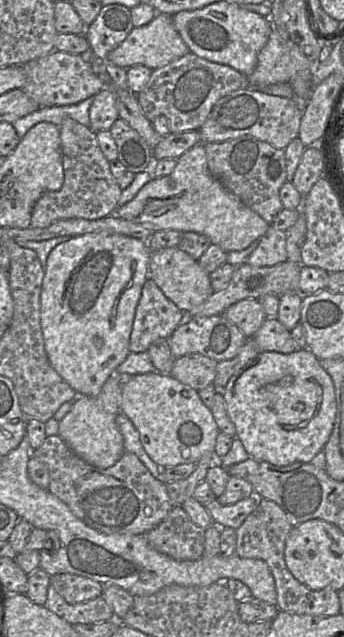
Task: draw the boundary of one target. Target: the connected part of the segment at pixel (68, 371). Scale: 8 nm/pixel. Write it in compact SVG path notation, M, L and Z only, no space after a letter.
M103 231L75 236L57 245L48 255L41 290L40 322L48 359L57 373L75 390L77 395L97 397L108 378L116 372L117 367L127 358L130 335L136 311L141 296L142 287L149 278L150 248L147 242L133 237Z

